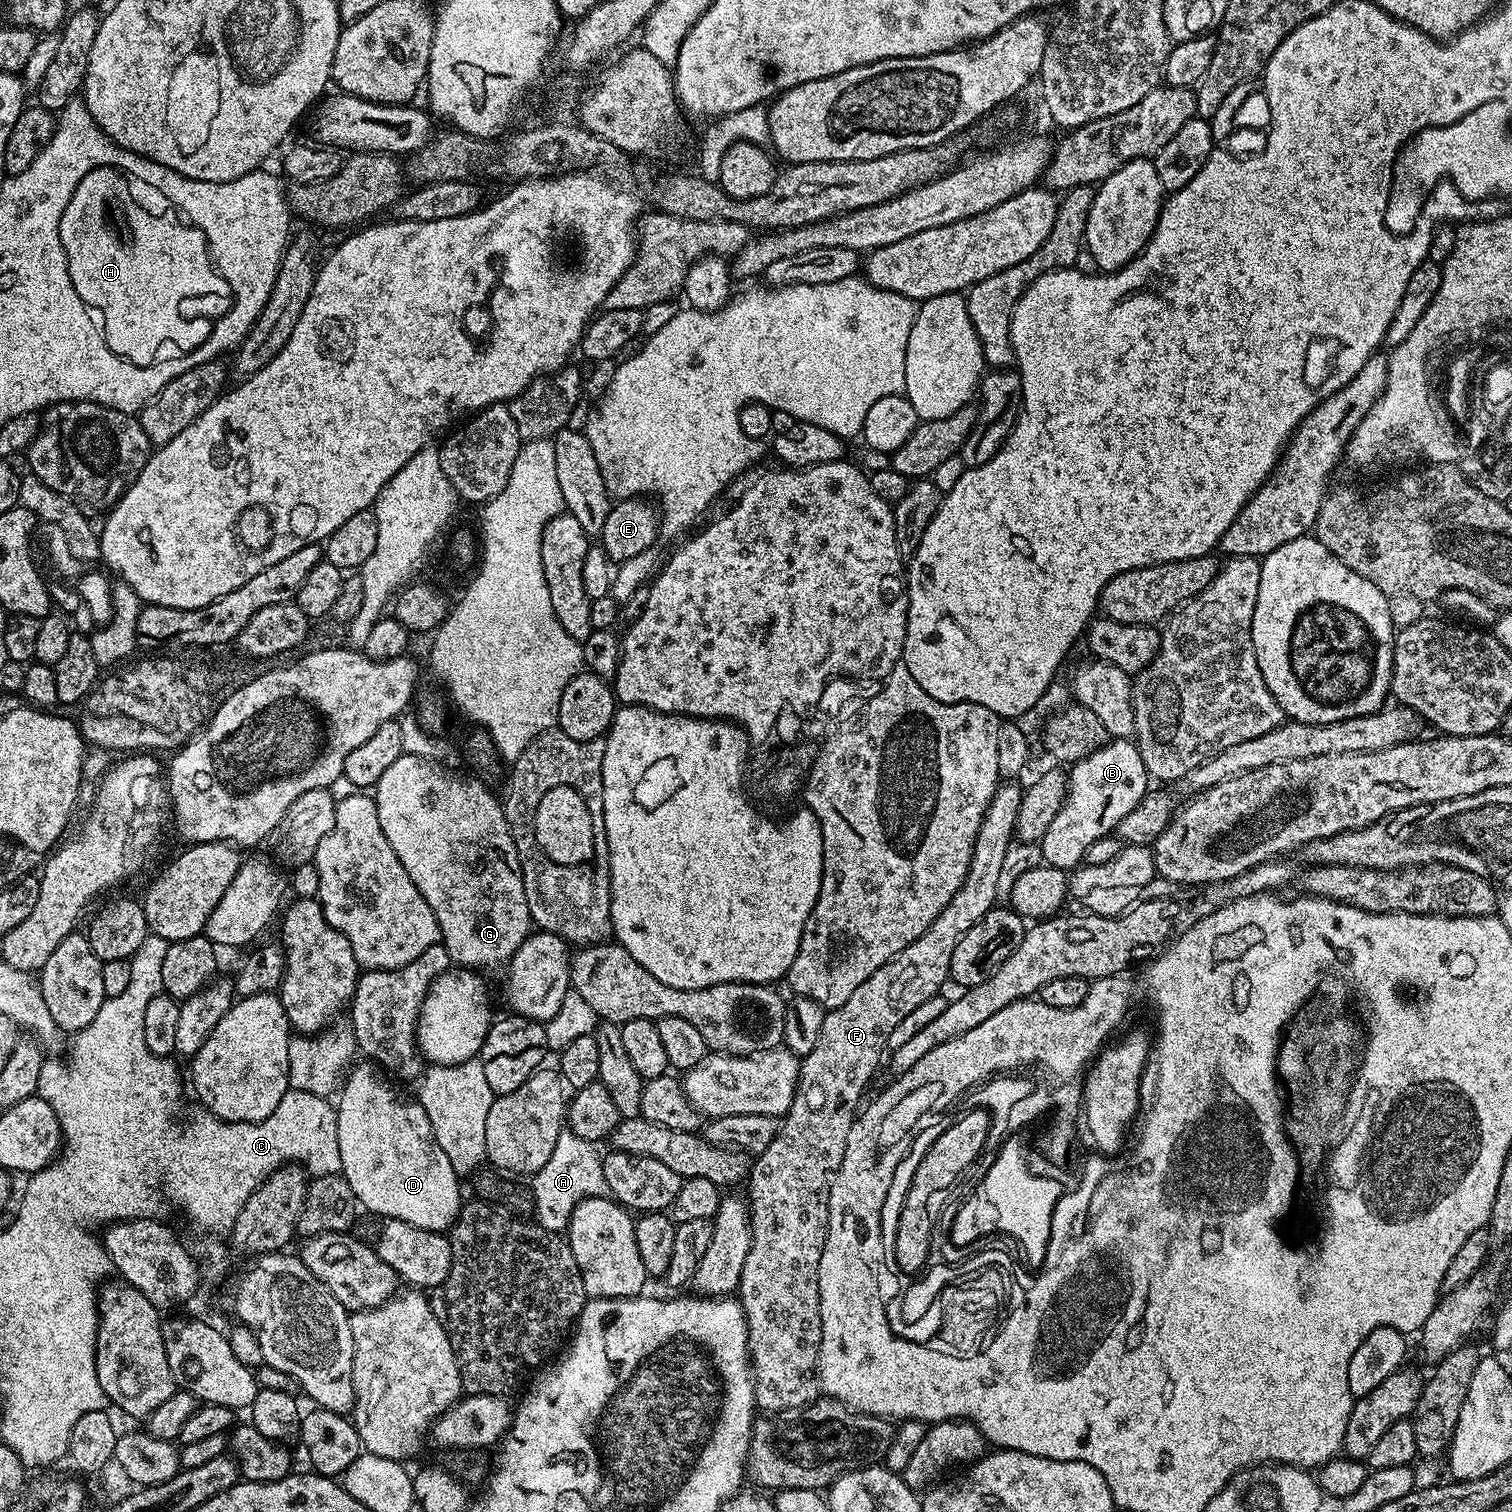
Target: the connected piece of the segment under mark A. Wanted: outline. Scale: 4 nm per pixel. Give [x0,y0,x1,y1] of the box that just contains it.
[530,1126,609,1233]

